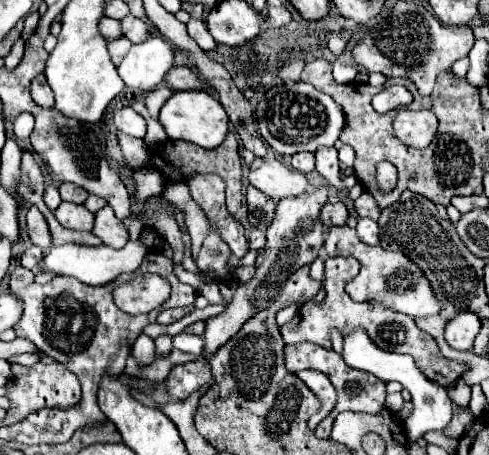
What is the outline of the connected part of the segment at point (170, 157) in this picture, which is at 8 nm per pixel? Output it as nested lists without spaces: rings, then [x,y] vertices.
[[[229,132],[225,142],[215,150],[203,150],[201,146],[195,146],[195,144],[183,142],[183,140],[177,140],[177,142],[165,140],[165,142],[149,146],[147,152],[149,152],[151,168],[161,172],[167,182],[185,182],[193,174],[201,174],[201,172],[219,174],[227,184],[227,210],[231,214],[235,214],[237,208],[241,206],[241,198],[243,198],[243,194],[241,194],[241,172],[243,172],[243,168],[241,168],[241,158],[239,158],[239,142],[237,142],[233,132]]]

